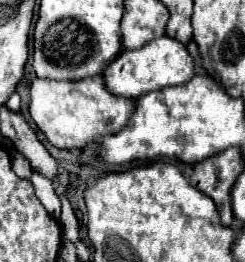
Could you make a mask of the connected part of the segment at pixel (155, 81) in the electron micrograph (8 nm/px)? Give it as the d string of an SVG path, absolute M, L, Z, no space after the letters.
M161 36L157 40L151 40L143 48L137 50L123 50L113 64L109 64L109 70L105 70L103 78L109 84L109 90L117 96L125 98L139 98L147 92L161 90L165 86L177 86L185 84L195 76L195 62L189 54L187 46L171 36Z

